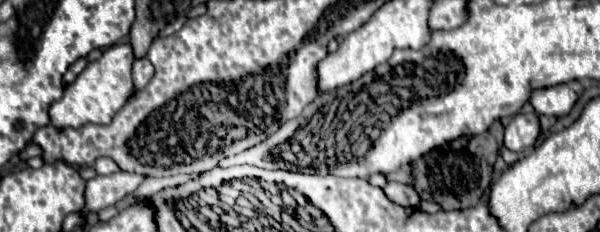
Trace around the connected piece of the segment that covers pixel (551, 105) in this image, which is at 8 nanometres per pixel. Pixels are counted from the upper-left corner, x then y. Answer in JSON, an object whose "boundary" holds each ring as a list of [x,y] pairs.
{"boundary":[[[567,82],[567,84],[559,84],[553,88],[543,88],[543,90],[535,90],[531,96],[531,106],[535,108],[537,114],[545,114],[545,116],[567,116],[573,108],[573,104],[577,102],[577,98],[583,94],[583,86],[581,82]]]}

